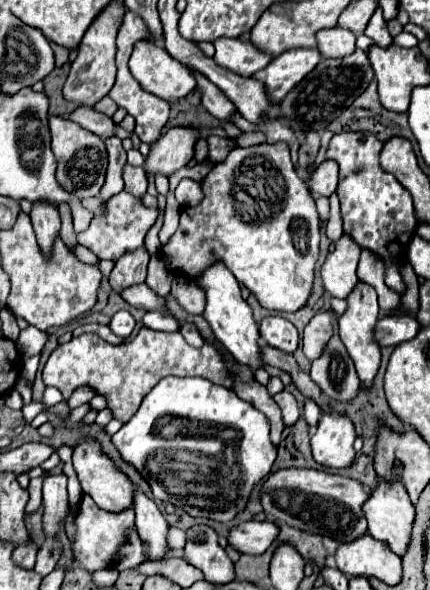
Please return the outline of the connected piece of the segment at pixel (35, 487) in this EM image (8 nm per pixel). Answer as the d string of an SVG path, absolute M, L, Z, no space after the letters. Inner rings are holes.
M44 475L42 477L36 477L36 479L30 479L30 485L28 485L28 493L30 493L30 501L26 505L26 511L32 513L40 507L42 503L42 481L44 481Z

